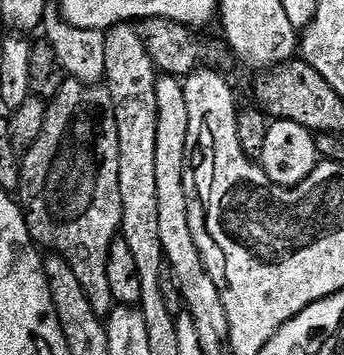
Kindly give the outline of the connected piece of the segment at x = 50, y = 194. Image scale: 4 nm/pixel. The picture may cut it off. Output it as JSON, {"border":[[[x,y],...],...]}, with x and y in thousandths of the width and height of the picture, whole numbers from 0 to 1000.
{"border":[[[195,220],[174,262],[142,282],[128,375],[58,456],[58,549],[90,662],[113,687],[148,685],[206,738],[273,879],[317,890],[337,856],[314,803],[314,713],[355,637],[349,397],[317,242]]]}

